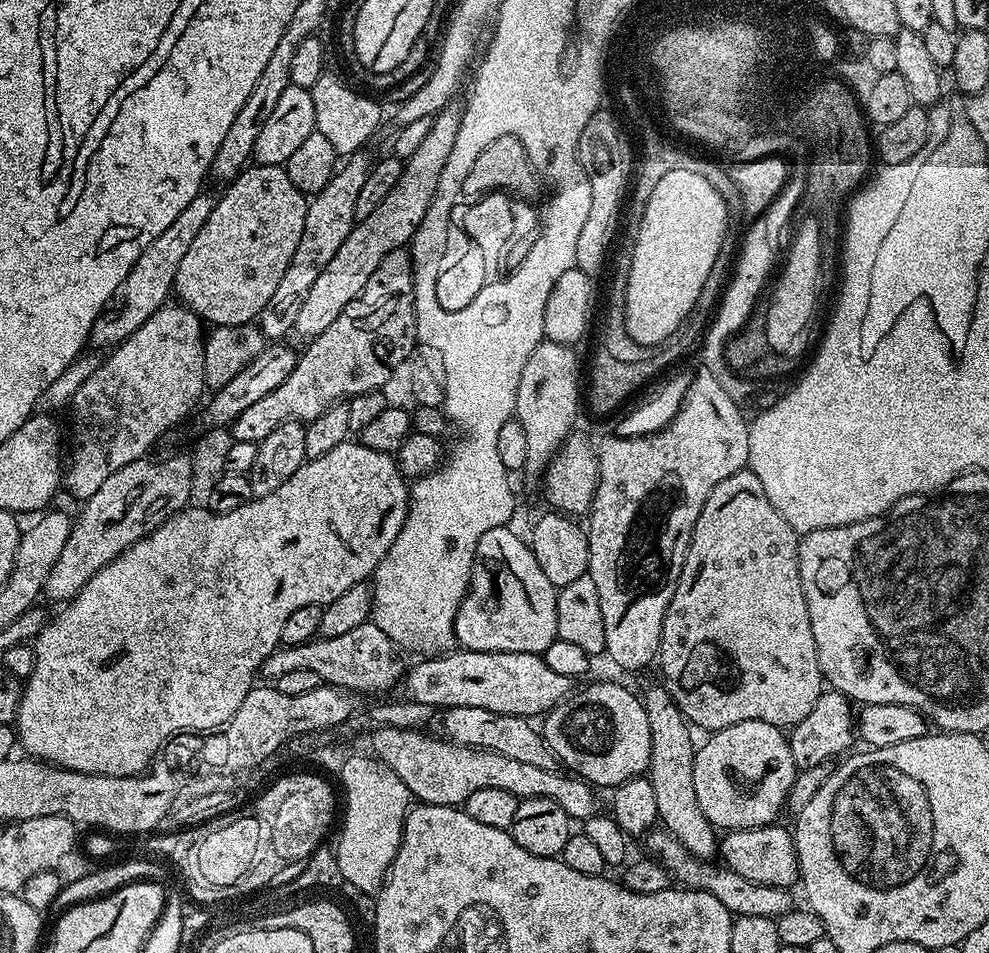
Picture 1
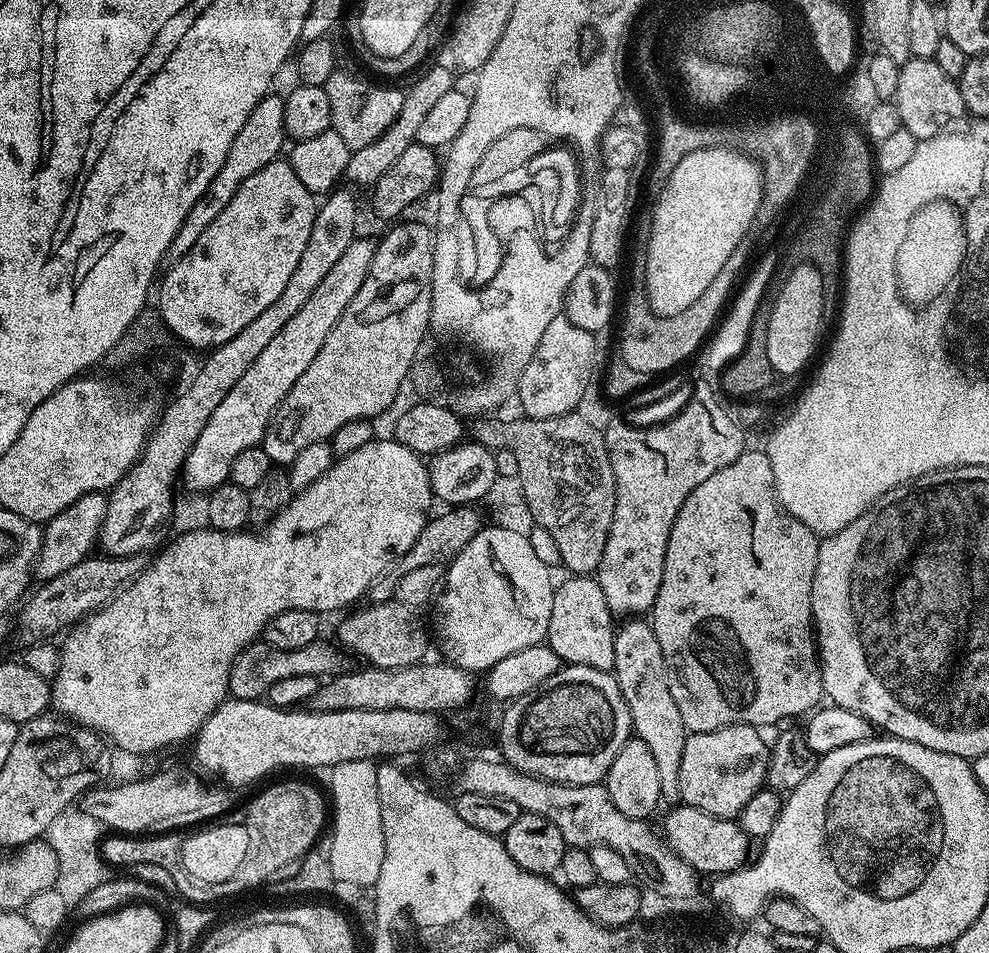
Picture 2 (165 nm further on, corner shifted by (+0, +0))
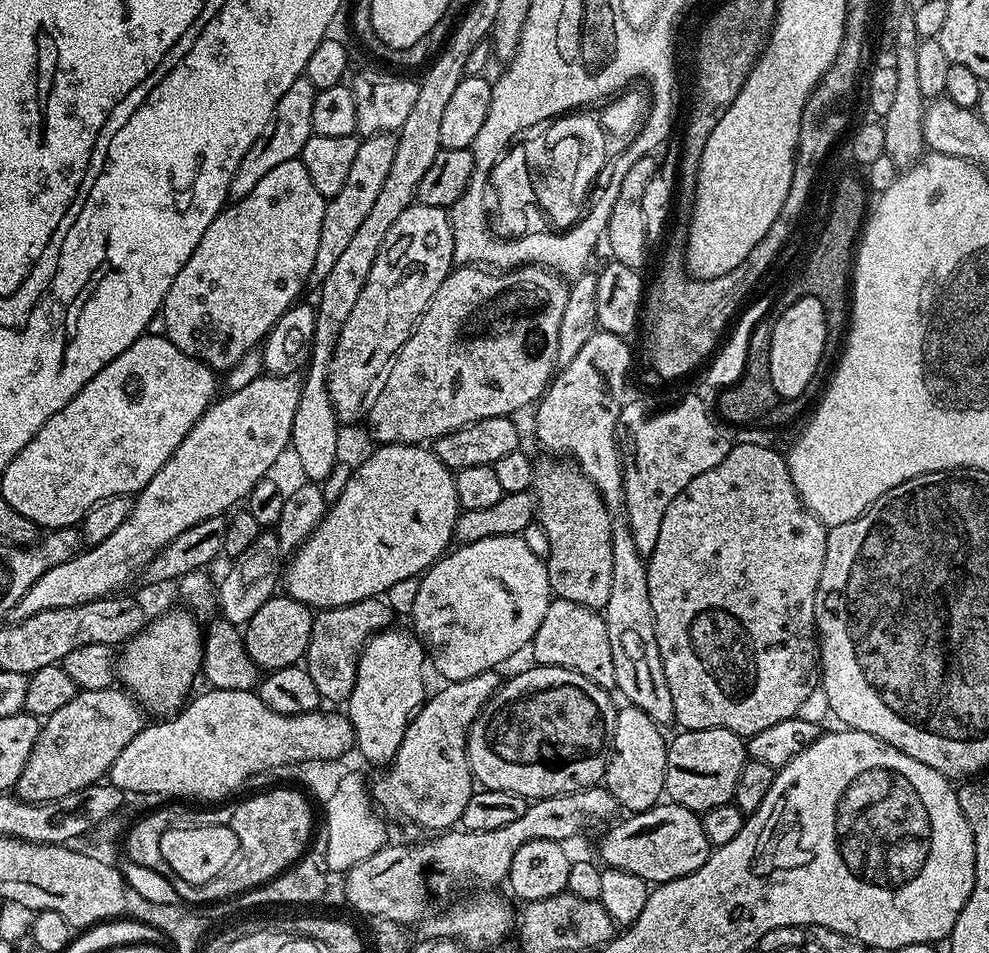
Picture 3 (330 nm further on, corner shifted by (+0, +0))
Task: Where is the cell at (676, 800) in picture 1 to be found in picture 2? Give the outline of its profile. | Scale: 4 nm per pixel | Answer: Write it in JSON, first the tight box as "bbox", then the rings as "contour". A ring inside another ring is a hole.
{"bbox":[614,618,690,802],"contour":[[[628,618],[617,627],[614,638],[614,675],[630,710],[635,739],[646,742],[646,746],[650,746],[650,754],[654,754],[658,778],[662,782],[661,797],[665,801],[672,800],[668,802],[679,801],[678,766],[682,766],[682,746],[686,746],[686,738],[690,733],[682,722],[682,714],[678,714],[678,705],[670,695],[662,646],[658,646],[658,638],[647,619]]]}

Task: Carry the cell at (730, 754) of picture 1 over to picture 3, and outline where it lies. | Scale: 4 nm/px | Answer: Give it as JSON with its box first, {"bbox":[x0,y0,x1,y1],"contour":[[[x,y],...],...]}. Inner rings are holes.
{"bbox":[664,728,749,814],"contour":[[[725,728],[680,730],[677,733],[668,746],[664,796],[671,803],[686,806],[697,814],[714,806],[733,803],[738,774],[742,774],[742,766],[749,759],[745,737]]]}

